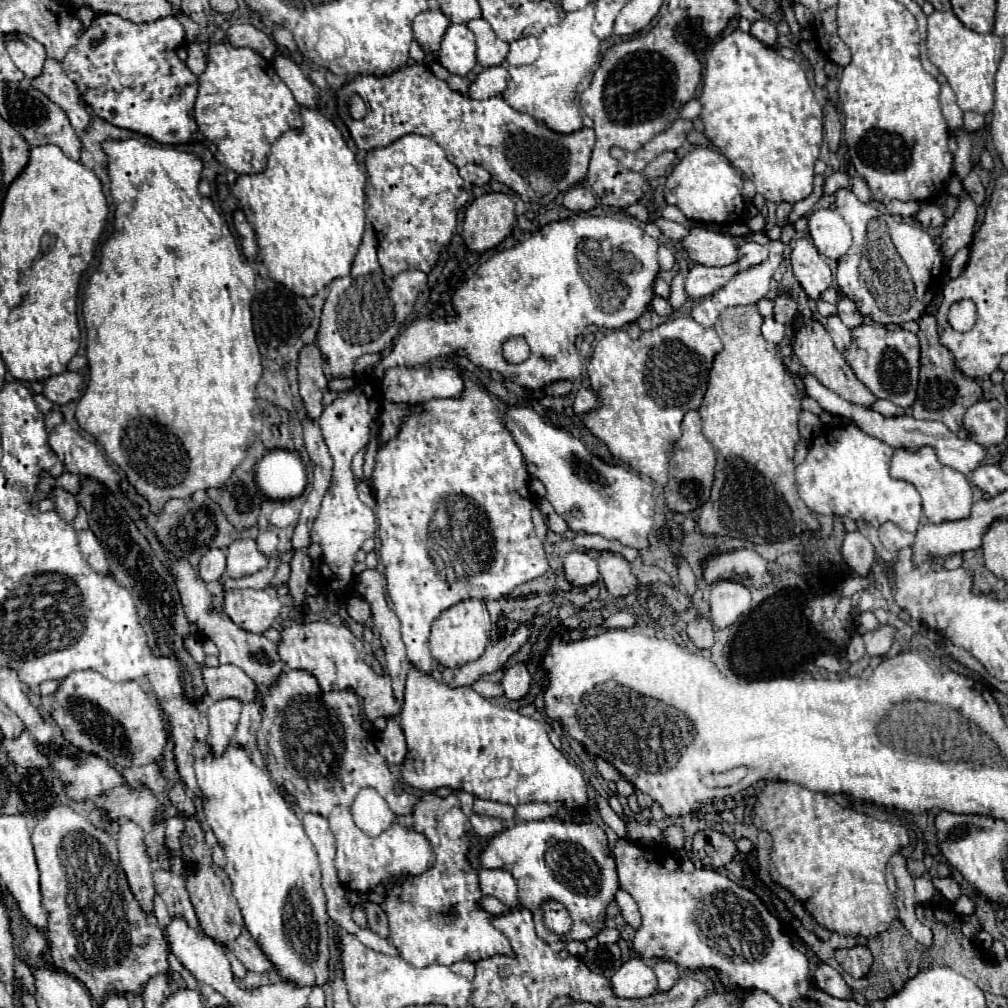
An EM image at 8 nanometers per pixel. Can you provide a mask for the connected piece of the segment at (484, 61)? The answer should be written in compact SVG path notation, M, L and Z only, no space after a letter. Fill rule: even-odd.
M482 17L472 19L468 23L468 29L476 35L476 47L478 47L478 63L482 67L500 65L508 55L508 43L502 41L490 27L488 21Z

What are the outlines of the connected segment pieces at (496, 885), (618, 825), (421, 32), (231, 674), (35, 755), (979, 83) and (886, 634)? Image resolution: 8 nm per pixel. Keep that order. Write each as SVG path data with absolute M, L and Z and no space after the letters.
M480 868L478 870L478 878L484 895L494 895L508 907L518 905L516 881L514 881L514 877L508 871L504 871L504 869Z
M594 793L594 803L596 803L596 807L598 807L598 811L600 811L600 817L602 817L602 821L610 827L610 829L614 829L616 831L616 835L618 837L624 837L624 839L628 839L628 833L626 833L626 825L624 825L624 821L612 811L612 807L608 805L608 801L600 795L600 793Z
M426 11L414 19L412 27L414 37L418 39L424 53L436 53L446 29L450 27L450 19L442 11Z
M218 665L218 667L202 667L204 683L208 687L208 695L214 701L220 699L238 699L240 703L252 703L256 699L254 681L234 665Z
M22 733L18 739L4 739L2 747L8 751L10 759L22 767L50 769L50 759L40 751L40 745L32 739L32 735Z
M934 11L928 17L928 57L946 75L952 91L958 97L958 105L962 111L988 113L994 105L994 73L998 69L998 61L1004 53L1004 43L994 33L980 34L964 27L952 11Z
M880 625L878 629L864 633L862 637L864 637L864 643L866 643L866 653L870 657L886 655L888 649L892 647L894 639L896 639L896 629L892 625Z

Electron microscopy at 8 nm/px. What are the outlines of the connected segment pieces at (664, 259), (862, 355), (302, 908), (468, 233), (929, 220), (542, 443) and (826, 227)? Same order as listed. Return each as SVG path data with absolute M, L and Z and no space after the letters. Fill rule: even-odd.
M660 245L660 249L658 249L658 261L660 261L660 269L662 271L672 271L674 263L676 263L676 257L674 257L672 249L668 249L666 245Z
M858 325L852 329L852 343L844 349L844 357L856 377L878 397L892 399L900 407L910 407L916 399L920 343L918 337L906 329L886 329L882 325Z
M196 743L194 747L194 769L198 785L204 793L204 813L212 827L218 845L226 855L226 875L232 881L232 893L240 905L244 925L262 953L274 965L278 977L296 987L314 987L330 981L330 935L328 935L328 913L326 897L320 885L318 855L304 833L302 821L288 807L278 787L270 779L262 765L256 765L244 747L230 745L222 757L214 757L210 747Z
M486 193L472 201L462 223L462 237L470 251L486 251L500 245L514 223L514 203L506 193Z
M924 205L924 207L920 207L920 211L914 215L914 219L920 221L922 227L926 227L926 229L928 227L936 229L936 227L942 227L946 223L946 215L942 213L942 209L938 205Z
M510 407L502 415L502 421L504 421L506 429L512 433L514 441L518 443L530 475L538 477L544 483L546 501L550 501L554 511L566 521L566 525L572 531L596 533L596 535L602 535L606 539L618 539L622 545L628 545L634 549L648 547L648 535L650 535L652 525L654 525L654 497L652 497L654 487L650 485L650 481L646 481L644 477L640 477L636 471L632 471L628 467L608 465L602 459L594 457L584 447L582 441L578 441L576 437L572 437L564 429L558 429L558 427L552 427L550 423L544 423L542 417L532 409Z
M818 209L810 215L808 233L816 249L828 259L840 259L852 245L848 223L834 209Z

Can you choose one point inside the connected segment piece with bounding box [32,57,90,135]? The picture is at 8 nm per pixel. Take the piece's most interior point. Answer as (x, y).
(53, 82)

